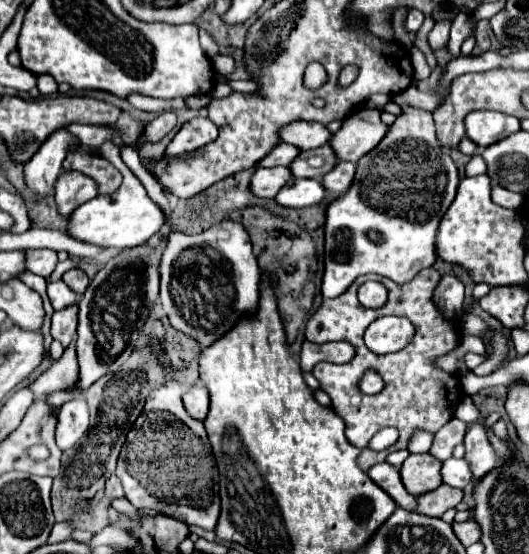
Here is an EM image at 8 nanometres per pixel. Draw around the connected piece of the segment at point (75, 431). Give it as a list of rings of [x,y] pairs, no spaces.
[[[85,399],[63,403],[57,413],[57,445],[61,451],[71,449],[89,427],[89,411]]]

